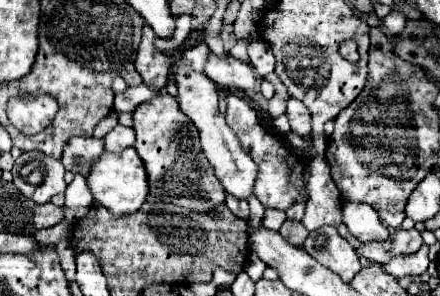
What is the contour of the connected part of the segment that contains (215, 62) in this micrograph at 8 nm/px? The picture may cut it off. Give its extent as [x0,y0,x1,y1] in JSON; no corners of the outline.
[204,55,256,91]

